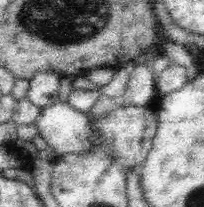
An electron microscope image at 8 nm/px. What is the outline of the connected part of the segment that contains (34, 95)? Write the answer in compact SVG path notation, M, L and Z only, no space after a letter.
M53 70L36 72L29 79L29 101L41 110L55 104L55 101L59 101L59 81L63 75L61 72Z

